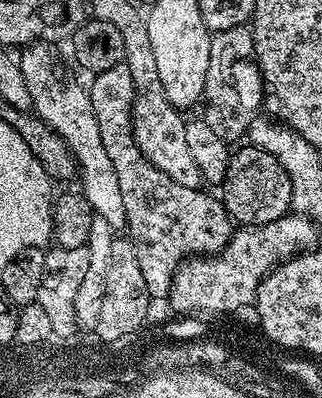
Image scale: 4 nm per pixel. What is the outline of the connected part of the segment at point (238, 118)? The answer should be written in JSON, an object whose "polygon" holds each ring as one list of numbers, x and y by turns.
{"polygon":[[249,24,231,26,231,30,212,33,209,41,211,63,207,65,203,118,219,138,234,142,248,133,251,122,258,119,263,108,263,81,253,55,253,30]]}

